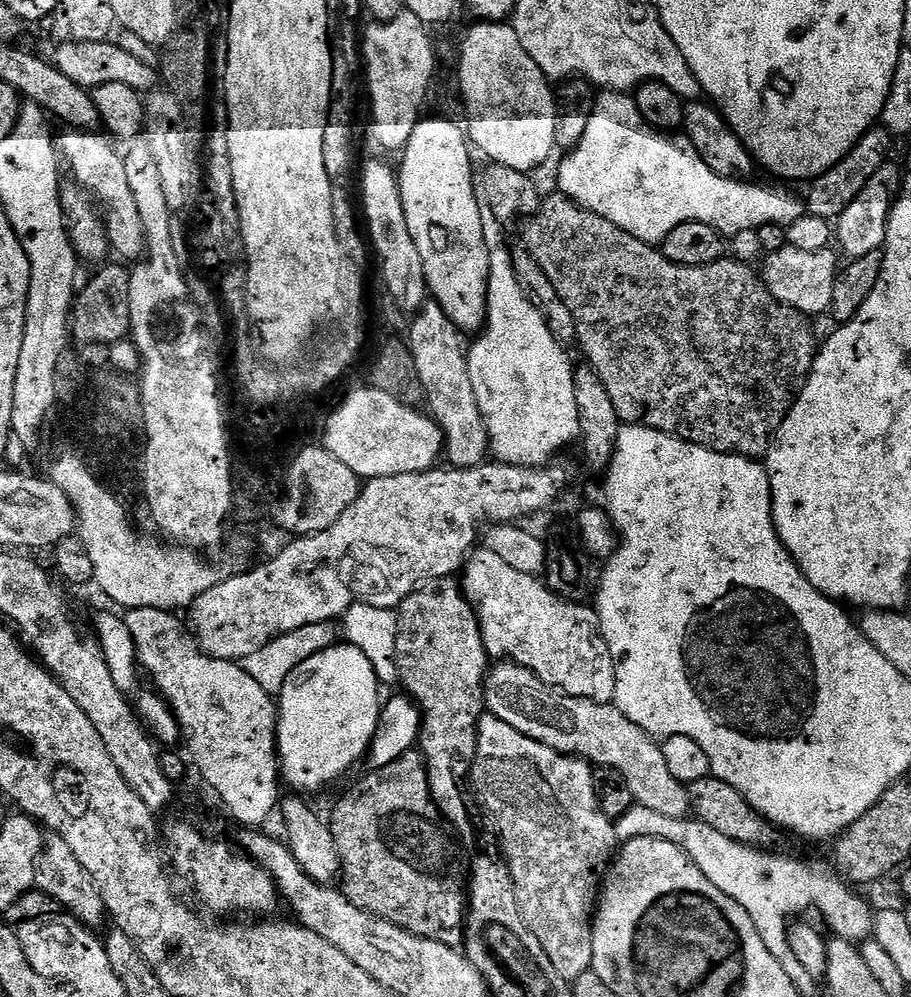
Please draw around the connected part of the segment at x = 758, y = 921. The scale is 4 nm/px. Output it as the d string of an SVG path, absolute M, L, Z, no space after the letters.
M637 804L620 820L617 819L615 825L619 841L633 840L636 837L656 837L678 846L702 870L706 878L709 878L714 886L718 886L718 890L722 890L722 894L734 898L734 902L738 902L738 906L742 906L742 910L752 916L754 926L761 931L762 942L766 942L766 950L770 950L770 954L774 954L774 958L782 962L791 980L796 980L798 976L794 950L790 950L788 941L788 916L794 915L795 912L817 908L821 918L844 942L864 942L873 935L874 909L871 903L865 897L863 900L856 893L859 891L849 887L829 865L828 869L824 864L803 864L799 859L784 854L768 854L768 851L759 847L734 842L695 818L672 819Z

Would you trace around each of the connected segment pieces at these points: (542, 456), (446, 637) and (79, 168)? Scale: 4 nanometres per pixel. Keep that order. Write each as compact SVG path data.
M534 303L512 304L508 312L500 312L496 304L488 304L487 321L478 339L469 347L467 372L474 387L479 412L487 426L491 451L499 463L518 467L539 468L549 465L560 450L568 447L581 435L578 406L575 404L574 364L568 361L565 345L556 340L548 328L543 313Z
M449 578L430 580L427 584L420 585L402 601L398 613L397 668L403 691L416 701L422 713L418 744L425 760L432 760L434 766L442 766L444 774L450 778L448 766L454 764L454 746L460 746L460 759L456 756L456 762L460 761L464 767L475 759L480 721L486 712L484 682L490 657L484 650L482 634L477 624L477 611L464 596L461 581Z
M68 130L58 140L58 148L63 156L70 162L70 166L77 178L76 181L83 189L92 193L101 203L106 202L105 224L108 230L108 241L111 249L122 256L121 259L131 262L139 261L147 251L144 226L140 211L137 207L136 194L133 193L129 183L125 157L118 154L115 148L96 132L82 130Z

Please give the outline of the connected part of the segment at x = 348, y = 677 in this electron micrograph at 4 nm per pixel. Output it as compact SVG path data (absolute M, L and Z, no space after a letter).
M333 646L324 652L316 652L306 658L292 672L278 693L280 708L276 722L276 742L278 745L278 763L282 776L297 788L300 794L316 792L335 780L340 780L356 763L365 759L372 747L372 735L380 723L381 685L377 683L374 666L367 660L366 654L351 646Z

